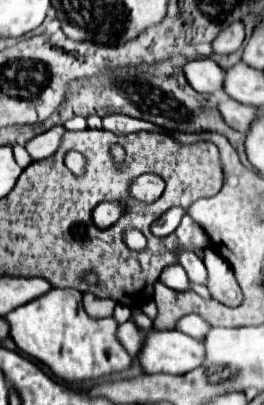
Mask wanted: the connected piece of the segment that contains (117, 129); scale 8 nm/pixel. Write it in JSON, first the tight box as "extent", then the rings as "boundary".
{"extent":[102,115,142,133],"boundary":[[[106,115],[102,117],[102,127],[112,133],[138,133],[142,131],[142,119],[126,115]]]}

